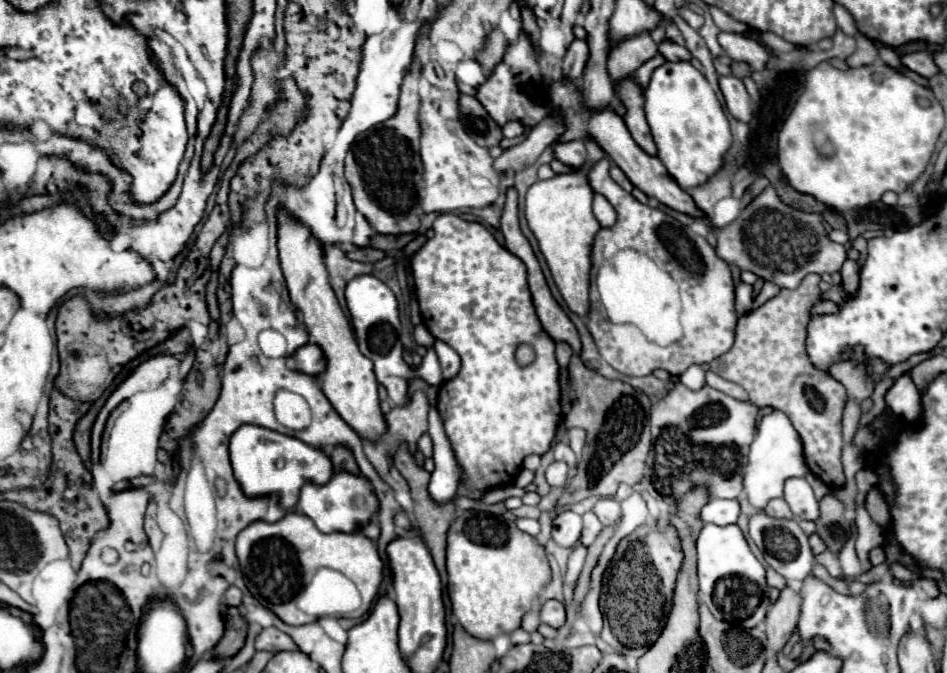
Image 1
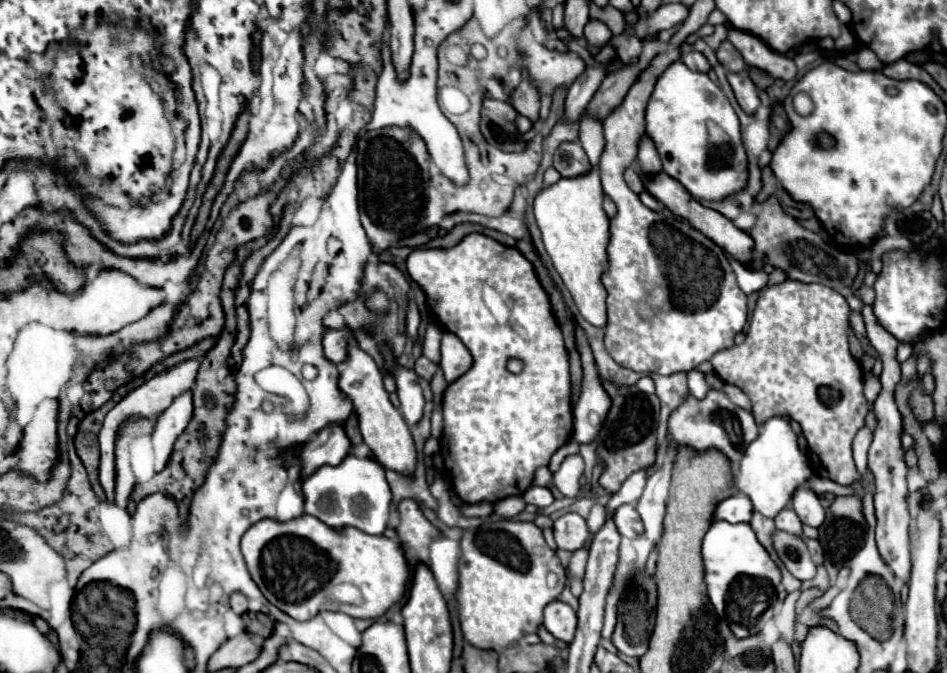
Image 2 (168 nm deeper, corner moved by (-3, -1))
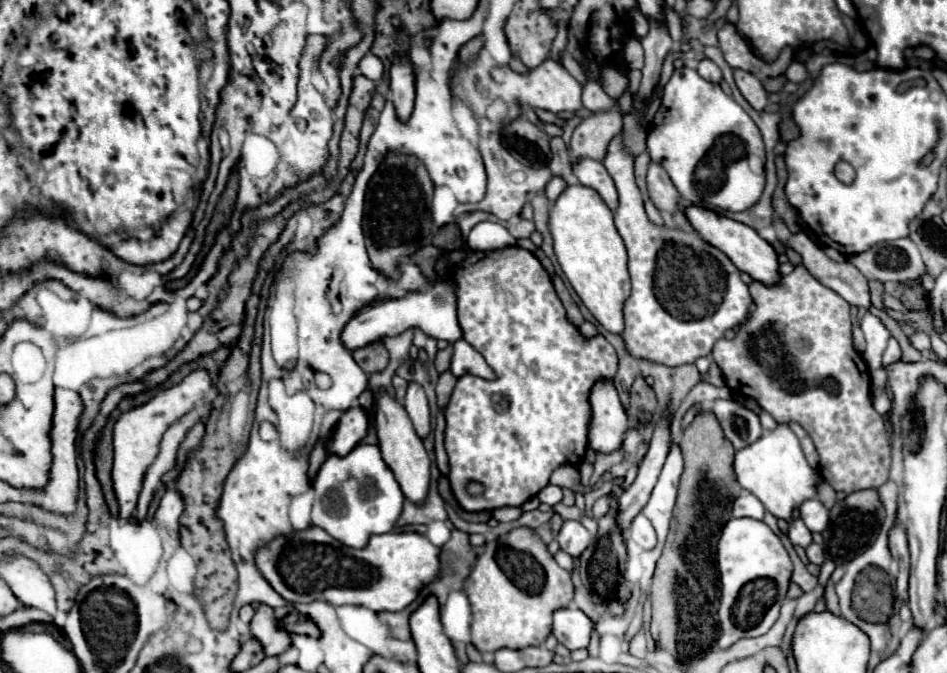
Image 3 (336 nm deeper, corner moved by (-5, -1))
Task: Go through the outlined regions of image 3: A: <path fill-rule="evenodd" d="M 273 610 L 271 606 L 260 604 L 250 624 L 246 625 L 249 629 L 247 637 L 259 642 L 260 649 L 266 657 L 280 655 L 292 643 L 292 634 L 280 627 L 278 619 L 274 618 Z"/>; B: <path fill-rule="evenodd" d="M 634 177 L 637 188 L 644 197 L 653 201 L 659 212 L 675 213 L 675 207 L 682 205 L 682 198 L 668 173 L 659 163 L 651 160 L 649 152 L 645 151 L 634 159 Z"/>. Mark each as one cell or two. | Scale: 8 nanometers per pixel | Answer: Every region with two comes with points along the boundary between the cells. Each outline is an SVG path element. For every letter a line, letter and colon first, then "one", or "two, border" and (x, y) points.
A: one
B: two, border (651, 160), (645, 173), (647, 196)

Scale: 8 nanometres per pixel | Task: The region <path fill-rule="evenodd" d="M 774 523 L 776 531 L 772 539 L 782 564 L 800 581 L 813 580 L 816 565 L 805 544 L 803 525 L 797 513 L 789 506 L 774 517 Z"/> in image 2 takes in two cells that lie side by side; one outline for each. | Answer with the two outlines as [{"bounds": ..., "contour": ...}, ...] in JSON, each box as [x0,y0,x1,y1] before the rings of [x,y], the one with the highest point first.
[{"bounds":[774,506,803,537],"contour":[[[789,506],[774,517],[776,530],[786,531],[797,537],[803,536],[803,525],[794,509]]]},{"bounds":[772,530,816,582],"contour":[[[776,530],[772,539],[774,548],[787,570],[802,582],[813,580],[816,575],[816,565],[811,559],[804,538]]]}]

